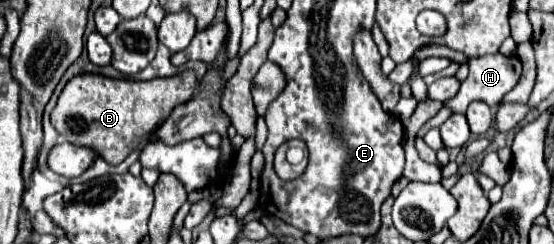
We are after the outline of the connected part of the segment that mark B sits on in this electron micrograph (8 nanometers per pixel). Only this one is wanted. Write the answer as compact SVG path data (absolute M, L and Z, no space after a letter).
M194 71L152 81L124 81L86 73L86 77L72 77L66 83L54 107L52 125L70 143L92 147L110 165L118 165L168 119L176 105L192 99L196 85Z

